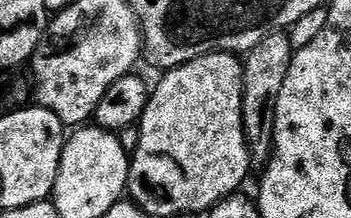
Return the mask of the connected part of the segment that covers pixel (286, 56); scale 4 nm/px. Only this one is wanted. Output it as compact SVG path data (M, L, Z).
M287 31L271 32L258 46L251 48L243 57L244 85L242 86L242 122L248 147L248 158L253 169L260 170L272 156L274 126L276 125L276 103L282 94L282 82L292 65L294 49L290 46Z

